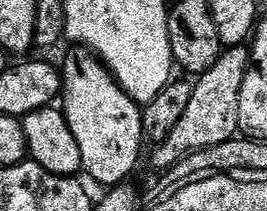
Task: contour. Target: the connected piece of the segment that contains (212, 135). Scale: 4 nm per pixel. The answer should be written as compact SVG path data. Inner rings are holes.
M230 46L222 49L219 60L215 60L207 73L200 75L193 82L191 101L187 103L187 112L179 119L179 124L171 128L171 136L160 143L153 154L153 166L157 172L170 170L180 158L199 152L203 148L211 148L215 144L223 144L227 140L238 137L239 92L243 88L243 80L249 71L251 54L245 46Z

